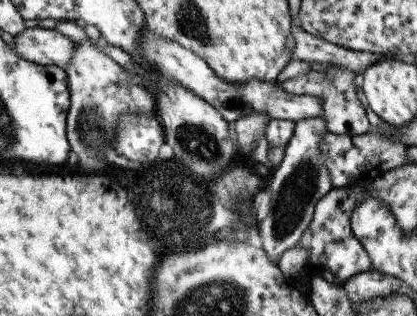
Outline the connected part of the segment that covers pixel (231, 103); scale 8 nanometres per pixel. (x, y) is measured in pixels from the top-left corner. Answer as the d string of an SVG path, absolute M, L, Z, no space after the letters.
M148 29L142 35L142 56L153 68L157 68L166 83L181 85L188 91L193 91L199 98L210 103L223 115L223 119L232 125L237 119L251 115L251 113L263 113L273 119L299 121L305 118L321 117L323 114L323 101L311 95L292 95L288 93L278 81L268 83L253 79L244 85L228 83L220 79L209 64L191 51L184 49L173 41L156 37Z

